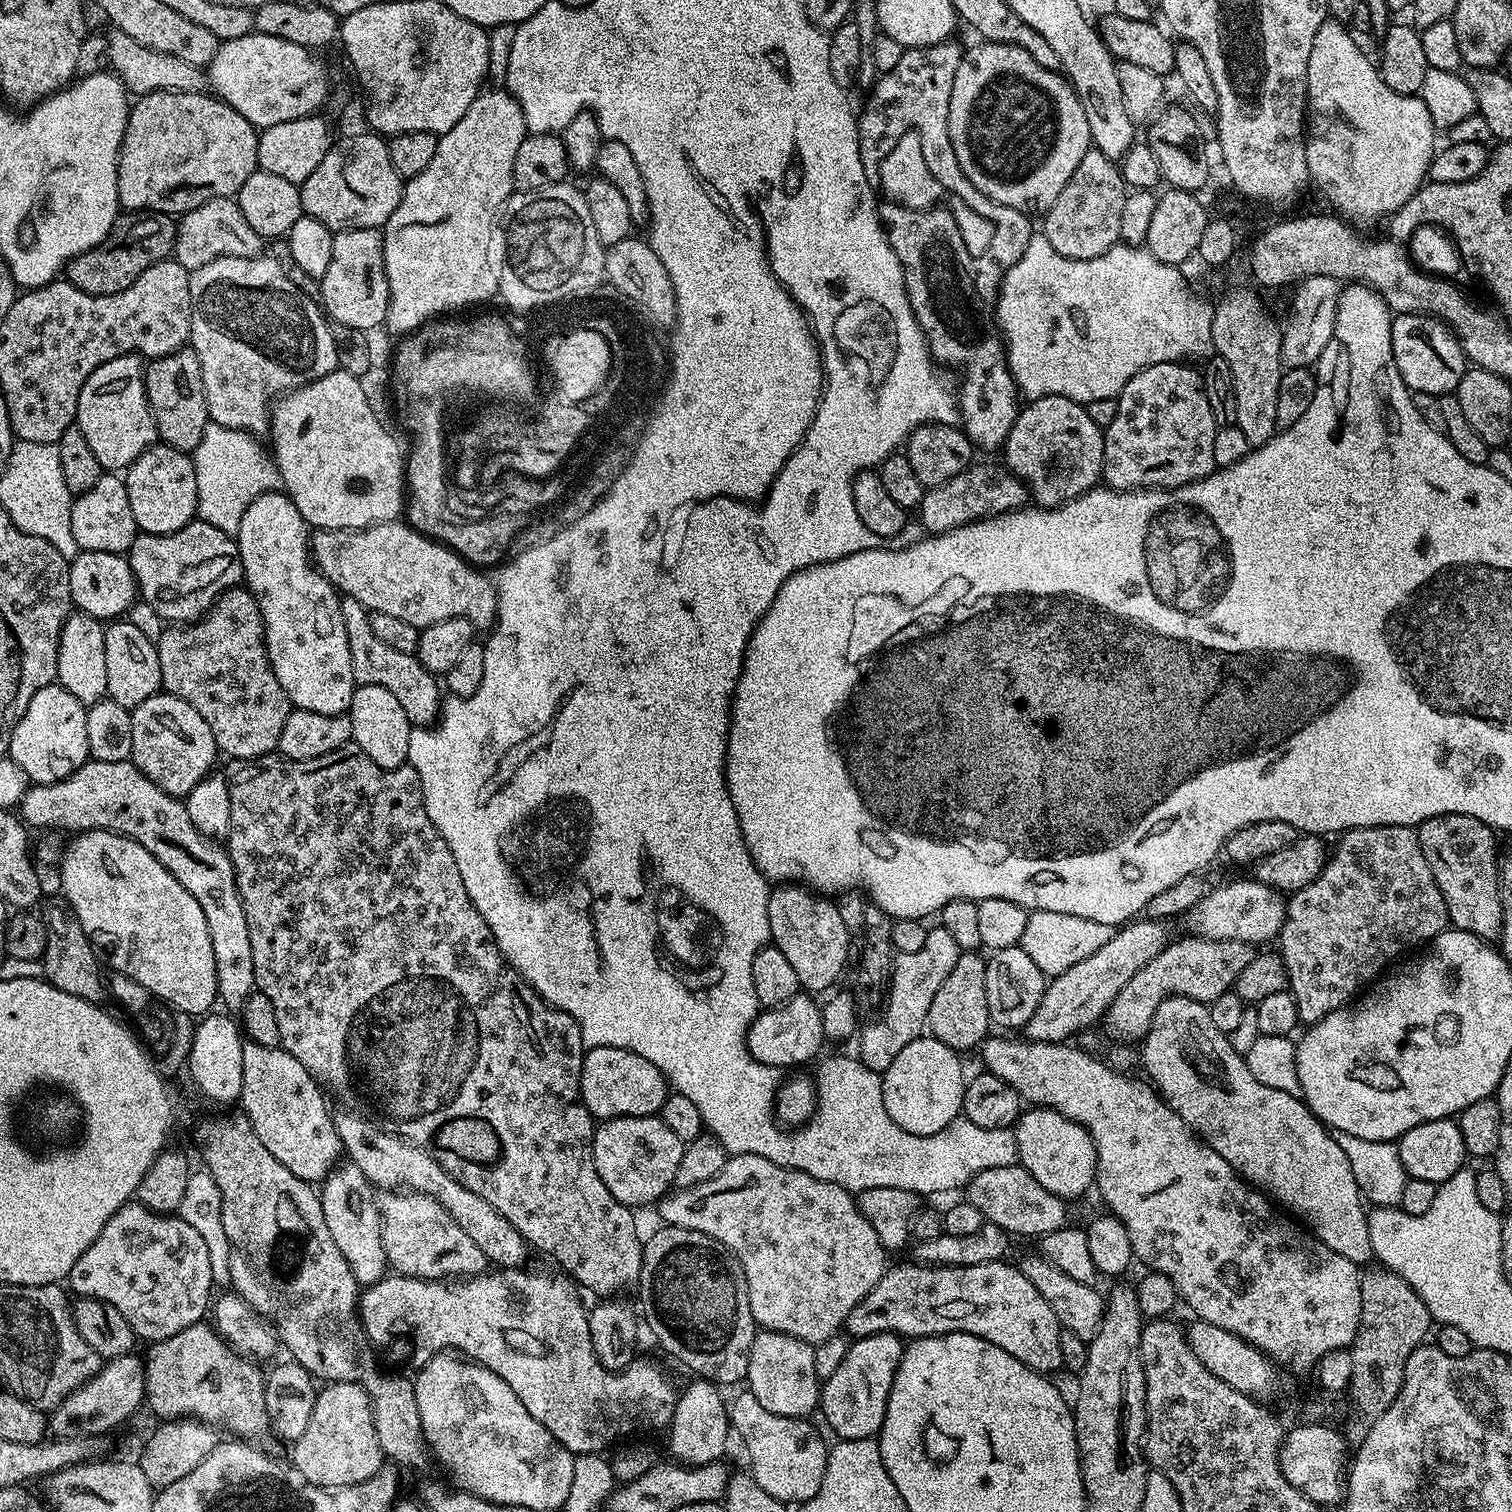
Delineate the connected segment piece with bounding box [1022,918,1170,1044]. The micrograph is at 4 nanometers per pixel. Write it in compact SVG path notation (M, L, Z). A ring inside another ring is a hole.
M1136 918L1113 931L1106 946L1047 981L1042 1002L1038 1002L1034 1018L1024 1024L1023 1035L1030 1040L1058 1044L1071 1041L1071 1036L1079 1028L1088 1028L1095 1020L1097 1023L1108 1011L1110 1002L1118 998L1118 990L1122 990L1122 986L1126 986L1126 982L1130 982L1146 962L1153 960L1170 943L1168 928L1167 923L1159 920Z

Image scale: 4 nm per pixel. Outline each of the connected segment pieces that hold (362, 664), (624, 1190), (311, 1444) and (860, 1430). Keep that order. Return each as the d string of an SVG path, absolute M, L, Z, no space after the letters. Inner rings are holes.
M344 596L340 601L340 609L344 615L346 638L350 642L352 673L357 685L373 684L386 687L398 698L399 705L406 710L406 717L409 718L411 725L435 725L442 707L442 695L440 696L442 688L437 677L426 671L413 653L394 650L394 646L386 646L386 642L378 642L374 630L370 630L369 611L357 600Z
M659 1115L654 1116L619 1116L613 1120L605 1120L592 1133L592 1157L594 1158L594 1166L598 1170L598 1178L602 1178L602 1182L606 1182L606 1190L610 1190L610 1194L614 1194L614 1198L618 1198L618 1202L629 1206L637 1206L636 1204L652 1204L655 1205L675 1185L676 1175L678 1174L678 1162L682 1162L682 1154L684 1153L685 1141L678 1138L678 1134L674 1134L674 1130L670 1130L670 1126L666 1126L666 1122L660 1119Z
M328 1382L317 1391L306 1430L292 1445L292 1464L314 1488L345 1488L366 1482L385 1463L374 1430L372 1403L354 1382Z
M894 1332L862 1336L849 1343L848 1353L842 1361L842 1366L838 1366L838 1371L829 1380L823 1381L818 1405L819 1415L824 1415L823 1423L832 1426L840 1440L867 1440L879 1433L886 1414L886 1402L890 1398L894 1374L902 1362L905 1347L905 1341Z

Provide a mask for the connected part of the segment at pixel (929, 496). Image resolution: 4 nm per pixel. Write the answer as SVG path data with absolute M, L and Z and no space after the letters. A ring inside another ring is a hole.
M973 462L966 470L962 470L962 474L956 474L954 478L950 478L950 482L927 489L918 509L920 524L925 528L923 531L928 534L949 532L955 528L973 524L976 520L984 520L988 516L1001 516L1003 512L1015 512L1025 507L1030 500L1028 488L1013 472L1008 471L1007 467L997 464Z

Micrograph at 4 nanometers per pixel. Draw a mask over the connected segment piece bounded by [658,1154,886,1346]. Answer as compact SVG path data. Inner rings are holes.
M754 1154L729 1155L726 1166L722 1166L722 1170L718 1170L718 1174L714 1174L714 1178L693 1188L681 1188L665 1195L659 1201L659 1208L660 1216L664 1219L661 1221L665 1225L698 1230L702 1234L722 1242L735 1254L736 1260L746 1274L752 1316L761 1329L770 1332L785 1332L813 1346L824 1344L826 1338L837 1335L845 1327L850 1310L854 1310L854 1306L858 1306L858 1302L862 1302L862 1298L866 1298L866 1294L870 1294L870 1290L874 1290L874 1286L882 1278L886 1267L886 1261L884 1261L886 1250L882 1246L878 1234L874 1234L874 1226L870 1226L870 1222L866 1222L866 1218L860 1213L860 1207L856 1205L856 1196L853 1193L846 1191L845 1188L834 1182L822 1182L805 1172L799 1172L786 1166L778 1166L774 1162L770 1162L770 1158L762 1158Z

